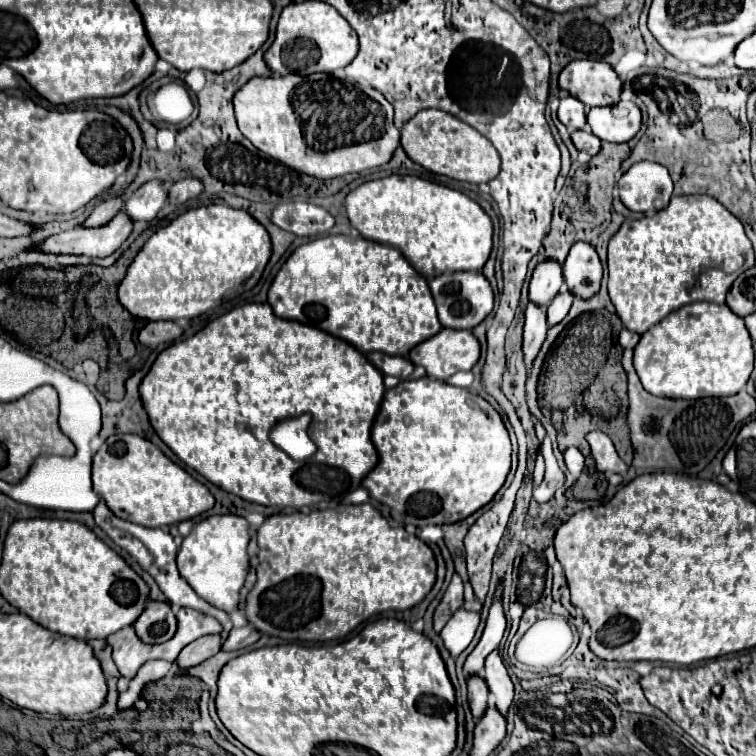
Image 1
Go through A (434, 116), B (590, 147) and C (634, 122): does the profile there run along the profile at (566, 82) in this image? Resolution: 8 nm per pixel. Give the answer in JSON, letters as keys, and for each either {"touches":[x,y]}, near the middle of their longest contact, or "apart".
{"A":"apart","B":"apart","C":{"touches":[604,106]}}

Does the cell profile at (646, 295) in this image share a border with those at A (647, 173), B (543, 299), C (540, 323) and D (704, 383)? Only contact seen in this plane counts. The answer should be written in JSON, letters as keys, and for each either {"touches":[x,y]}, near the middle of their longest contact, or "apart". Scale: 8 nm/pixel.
{"A":{"touches":[662,208]},"B":"apart","C":"apart","D":{"touches":[679,308]}}

